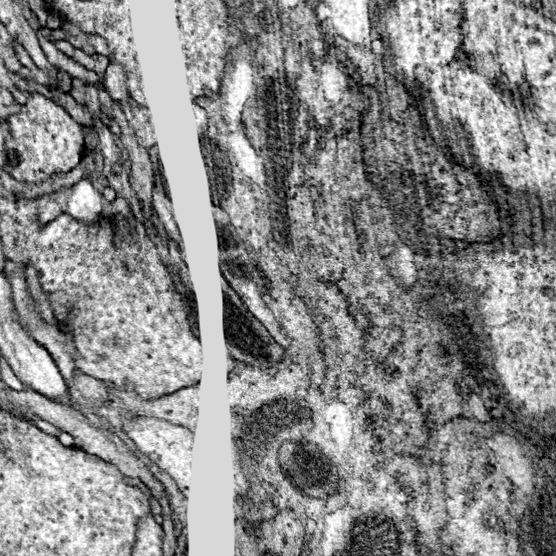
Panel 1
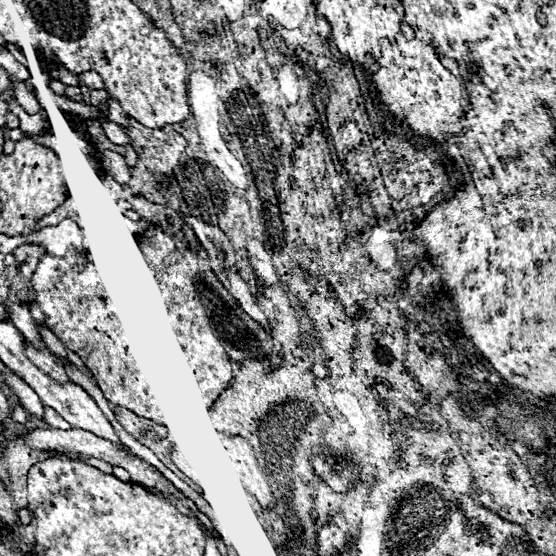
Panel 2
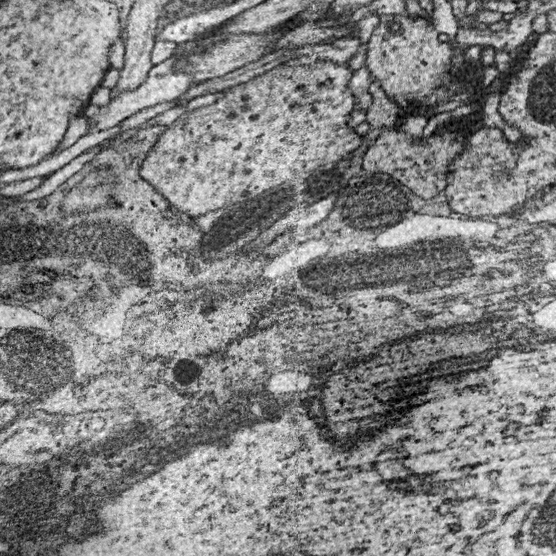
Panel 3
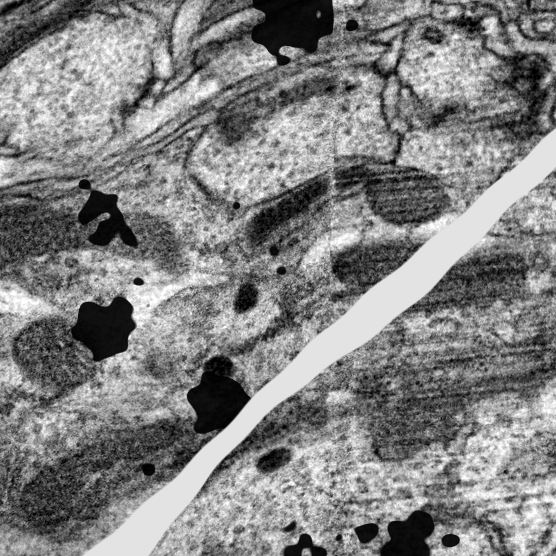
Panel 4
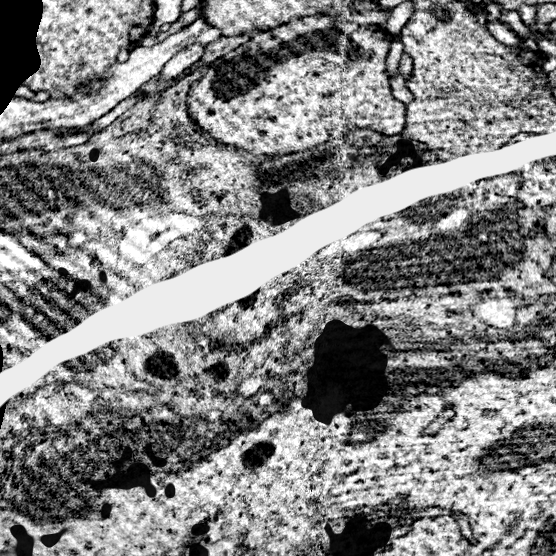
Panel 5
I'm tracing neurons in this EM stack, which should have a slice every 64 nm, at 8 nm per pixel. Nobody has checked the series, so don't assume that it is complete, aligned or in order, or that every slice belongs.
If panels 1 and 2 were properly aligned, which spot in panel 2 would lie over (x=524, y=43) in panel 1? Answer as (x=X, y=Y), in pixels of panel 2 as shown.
(x=462, y=10)

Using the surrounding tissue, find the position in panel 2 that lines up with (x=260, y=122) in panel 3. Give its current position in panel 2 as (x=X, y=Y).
(x=96, y=327)

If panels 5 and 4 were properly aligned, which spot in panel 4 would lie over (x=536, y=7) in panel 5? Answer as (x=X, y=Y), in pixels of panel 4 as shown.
(x=533, y=16)

